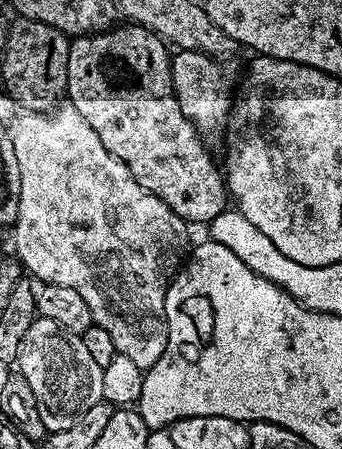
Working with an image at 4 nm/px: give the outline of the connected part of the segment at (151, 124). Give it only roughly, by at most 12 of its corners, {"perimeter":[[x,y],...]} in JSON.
{"perimeter":[[169,44],[68,45],[66,99],[189,224],[230,203],[172,92]]}

